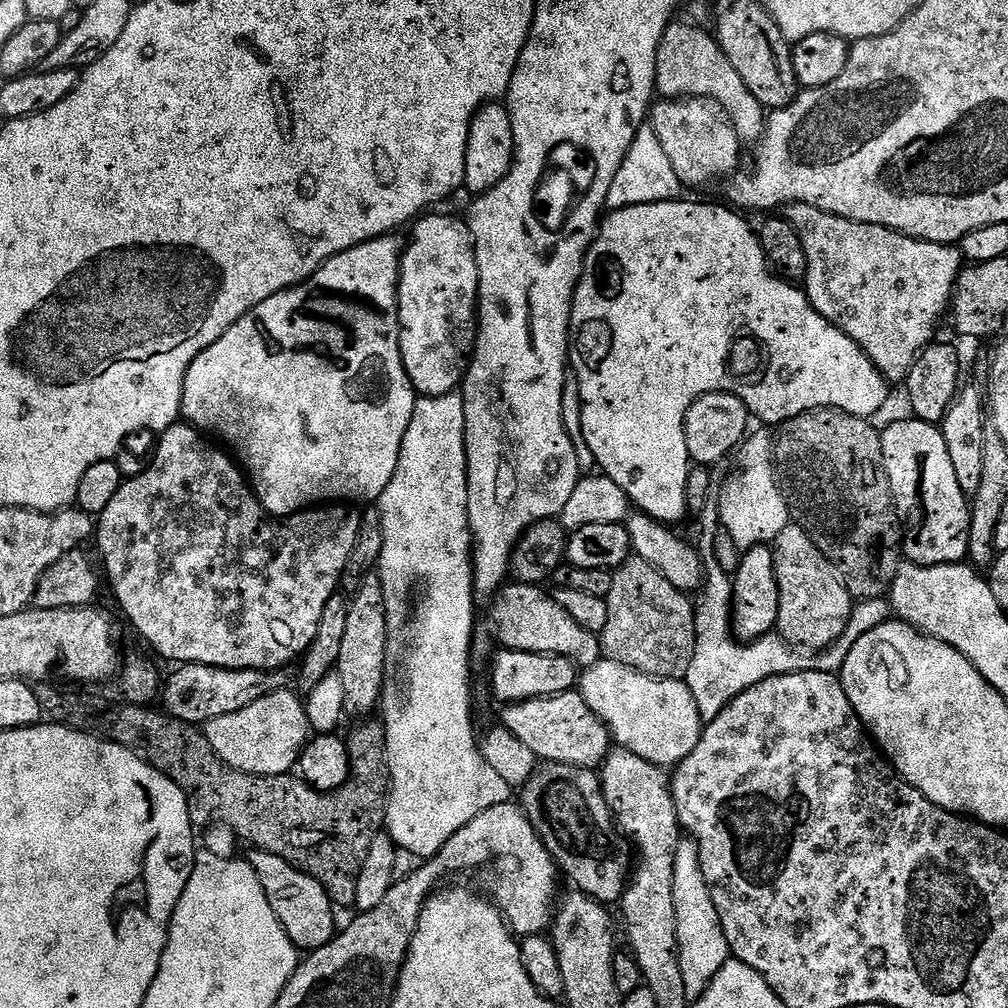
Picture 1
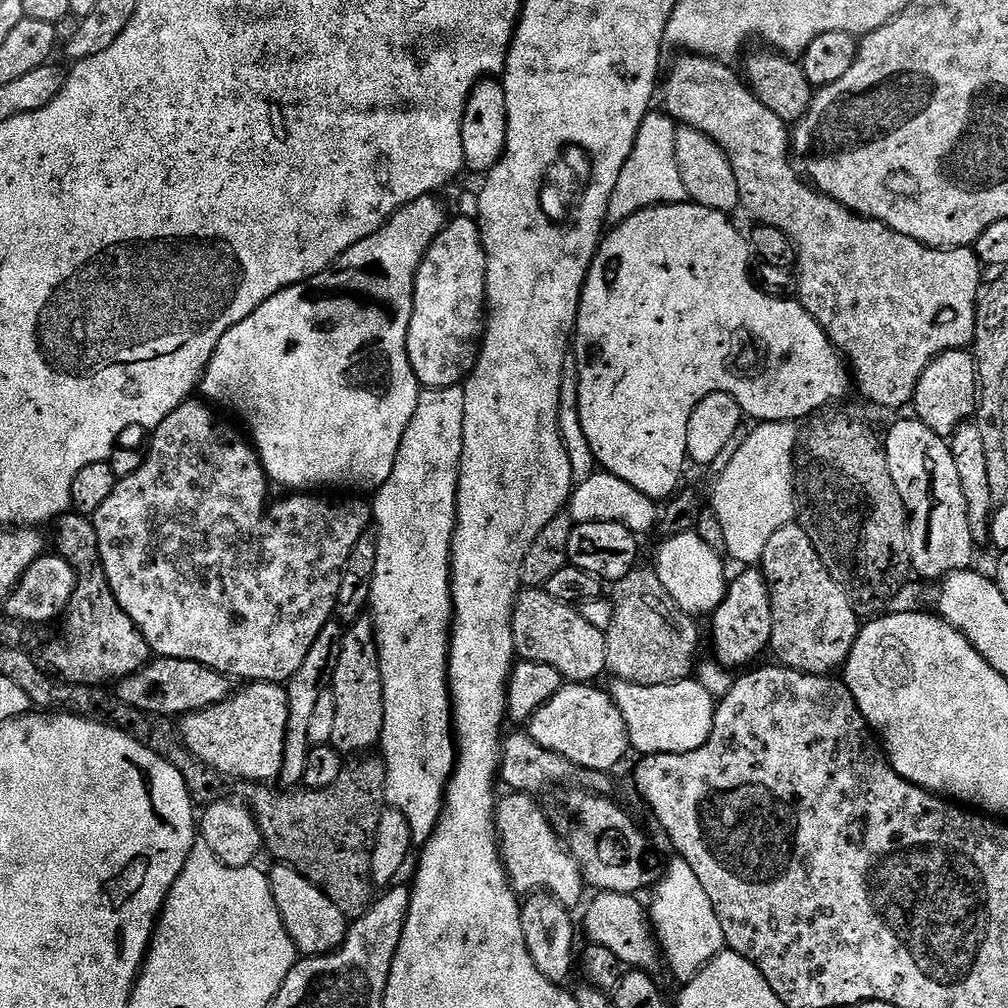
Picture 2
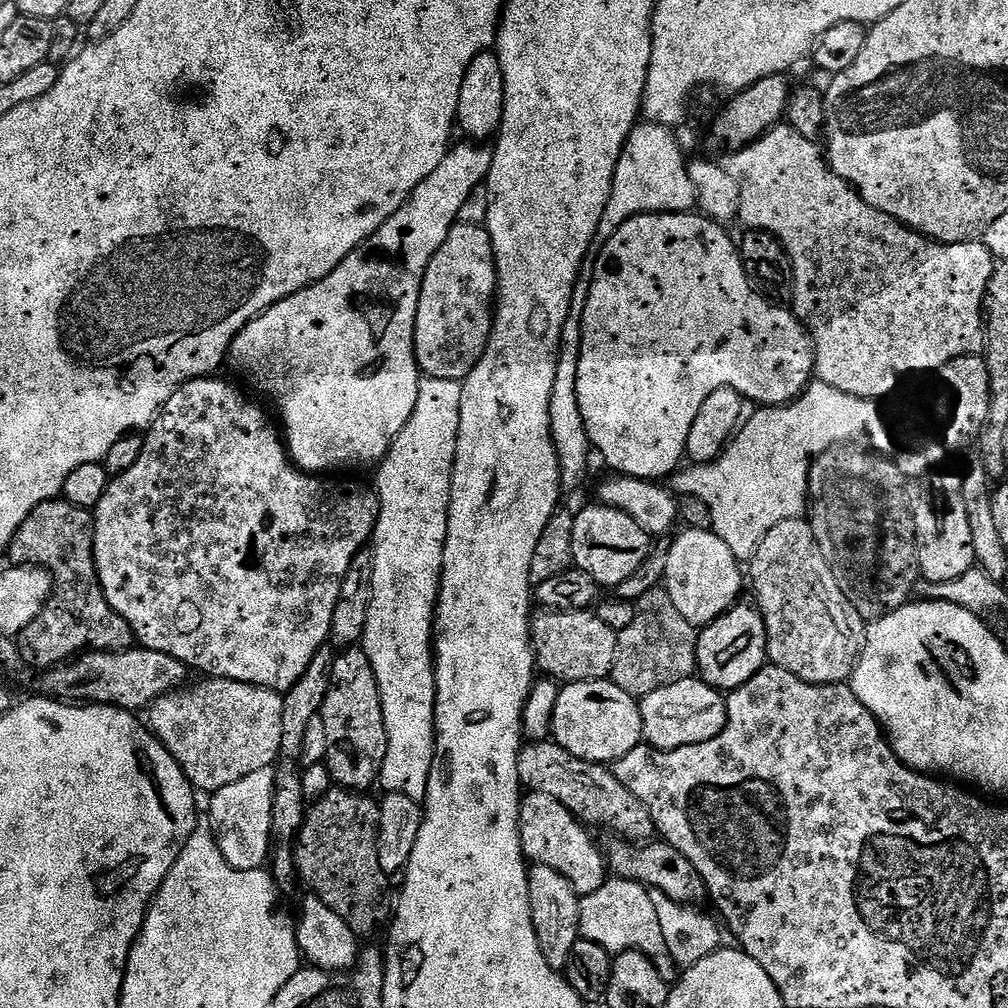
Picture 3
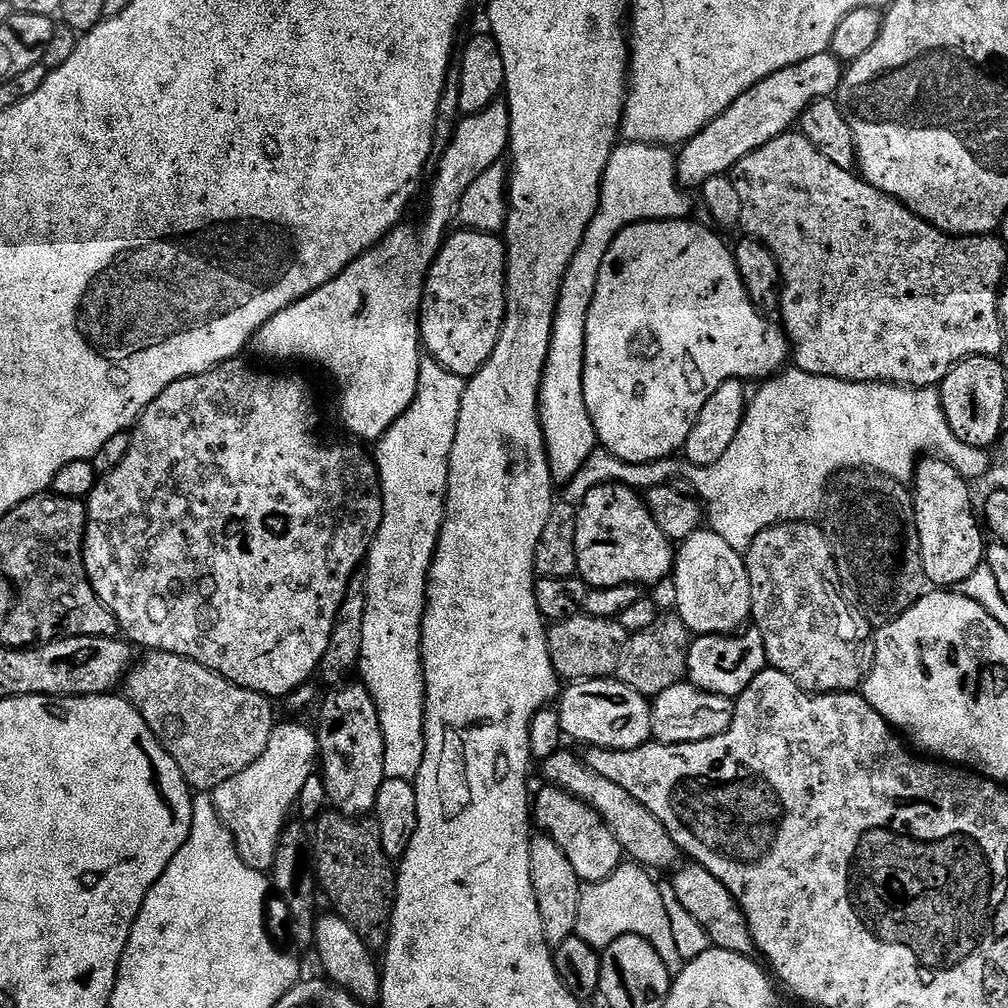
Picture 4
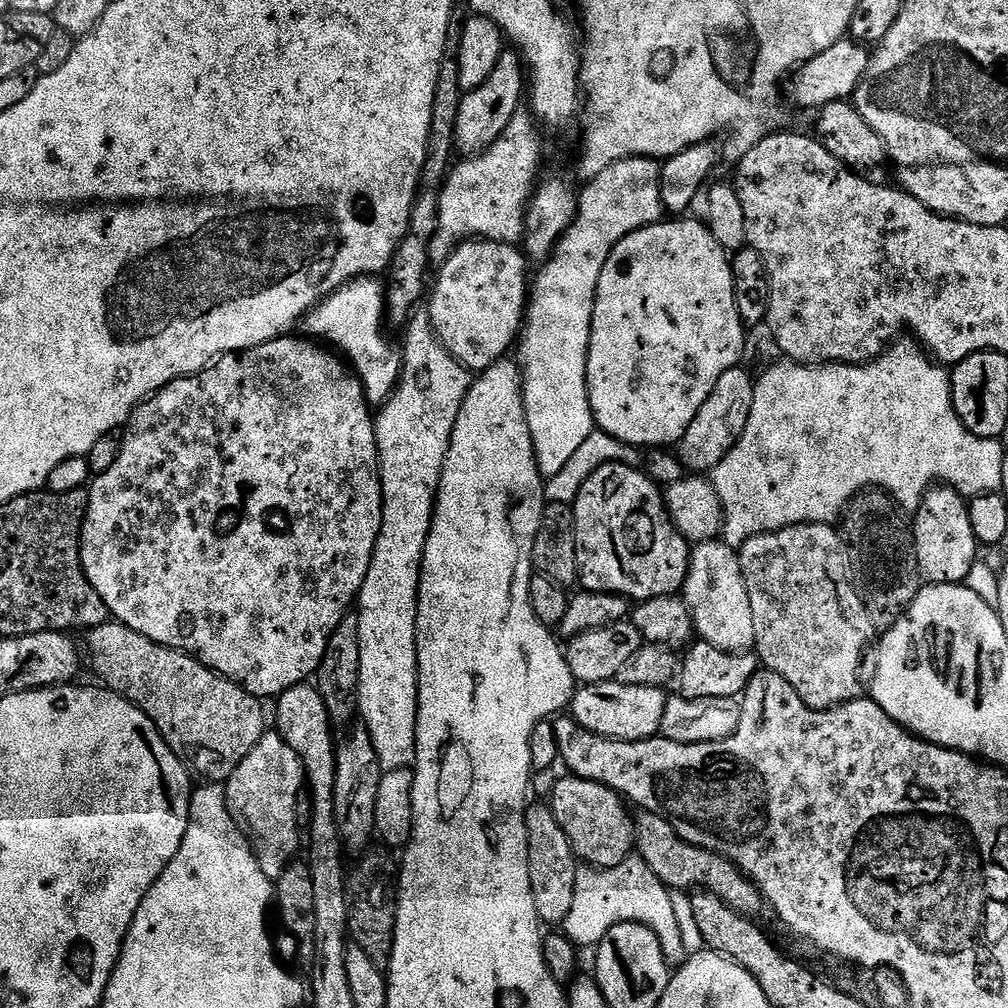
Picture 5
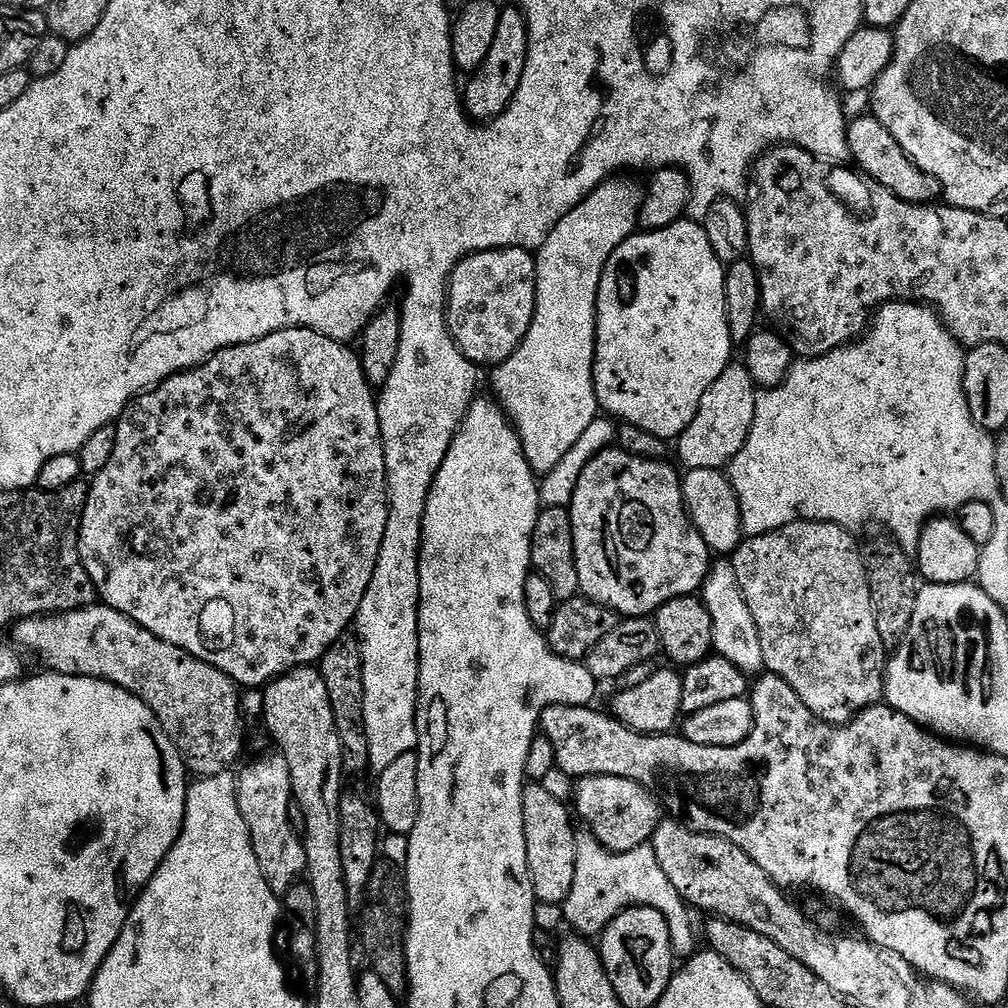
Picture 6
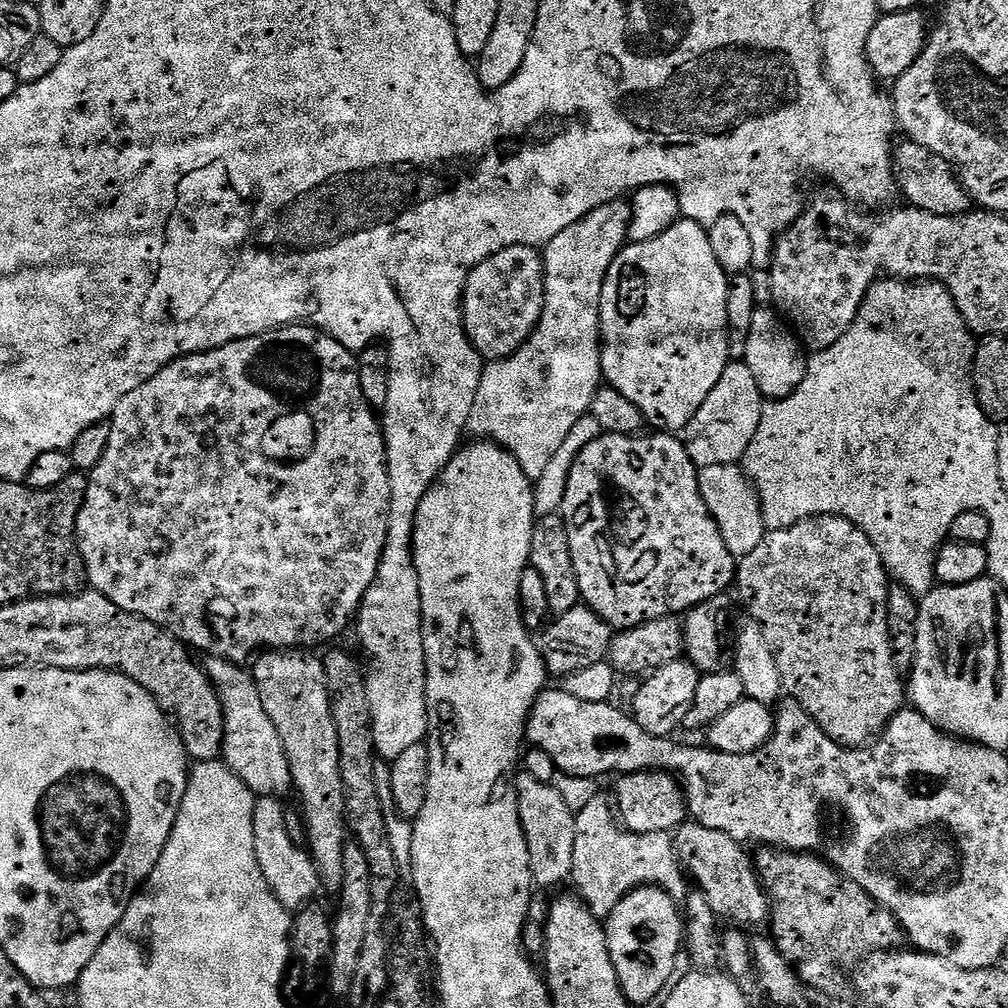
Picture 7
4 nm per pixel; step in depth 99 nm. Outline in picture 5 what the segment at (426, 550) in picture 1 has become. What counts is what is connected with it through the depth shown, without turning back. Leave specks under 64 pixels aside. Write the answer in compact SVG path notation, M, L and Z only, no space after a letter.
M417 311L404 334L400 381L374 416L384 495L382 530L374 546L374 558L370 562L366 582L362 582L358 611L355 613L360 639L360 691L356 693L358 716L364 719L361 720L362 727L374 742L374 750L384 772L406 768L416 762L416 715L420 685L420 677L416 674L416 615L420 597L420 567L426 538L432 529L436 491L442 478L442 466L446 462L446 450L450 446L454 422L458 422L458 410L462 410L462 402L473 381L468 369L463 368L436 337L436 331L428 321L427 311Z

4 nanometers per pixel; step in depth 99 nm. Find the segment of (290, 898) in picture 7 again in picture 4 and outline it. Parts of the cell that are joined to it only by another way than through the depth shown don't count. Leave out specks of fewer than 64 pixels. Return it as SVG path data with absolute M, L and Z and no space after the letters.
M277 723L270 734L270 742L266 742L266 750L262 750L262 758L258 762L250 762L242 774L234 774L234 778L226 778L222 786L211 789L210 795L222 822L230 830L230 834L236 843L238 854L242 862L246 862L248 868L259 872L271 873L274 854L278 850L280 835L283 834L289 823L288 811L291 813L296 807L296 799L306 783L306 778L314 774L320 754L320 742L315 731L312 732L304 724L280 724Z

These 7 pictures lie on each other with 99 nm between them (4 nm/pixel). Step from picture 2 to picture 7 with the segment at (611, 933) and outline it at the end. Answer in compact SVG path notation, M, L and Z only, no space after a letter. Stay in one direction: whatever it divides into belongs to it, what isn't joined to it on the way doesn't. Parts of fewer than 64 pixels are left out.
M599 794L592 798L580 812L576 813L574 826L574 866L572 867L571 883L576 883L575 891L581 900L587 904L588 909L595 916L607 918L614 906L622 900L624 895L641 886L655 886L663 888L671 894L673 900L683 902L689 894L690 888L686 881L682 865L676 859L676 845L673 837L667 832L629 832L623 827L614 811L613 805Z

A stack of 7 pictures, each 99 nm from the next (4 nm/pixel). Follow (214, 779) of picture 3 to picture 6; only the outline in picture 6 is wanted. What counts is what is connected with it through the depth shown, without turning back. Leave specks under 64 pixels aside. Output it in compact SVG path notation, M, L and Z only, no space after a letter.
M97 602L82 610L55 612L52 616L31 616L18 620L11 625L11 632L15 647L25 653L33 652L44 663L45 669L61 672L63 676L105 680L142 698L142 702L146 702L146 706L150 706L150 710L158 718L162 730L166 730L166 734L174 742L184 760L184 767L193 777L227 772L233 767L231 764L239 758L240 751L244 748L244 720L240 717L242 692L238 685L229 676L222 674L222 670L194 658L194 654L186 649L170 642L162 642L162 638L138 626L138 622L126 618L126 614L103 602Z

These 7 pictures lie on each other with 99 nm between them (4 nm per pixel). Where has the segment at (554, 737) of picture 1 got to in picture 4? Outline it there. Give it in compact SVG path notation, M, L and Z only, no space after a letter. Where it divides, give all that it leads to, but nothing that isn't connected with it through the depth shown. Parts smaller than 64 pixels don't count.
M616 678L569 683L558 697L558 711L565 737L588 748L634 750L653 739L649 697Z

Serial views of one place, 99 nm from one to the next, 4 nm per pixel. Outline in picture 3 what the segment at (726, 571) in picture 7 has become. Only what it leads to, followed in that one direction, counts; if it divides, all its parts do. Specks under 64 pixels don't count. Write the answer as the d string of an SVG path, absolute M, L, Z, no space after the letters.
M593 502L589 508L577 511L575 517L573 565L590 574L590 578L605 589L615 590L619 584L626 582L626 578L630 578L630 574L634 574L634 570L646 562L648 553L652 551L653 537L622 510Z

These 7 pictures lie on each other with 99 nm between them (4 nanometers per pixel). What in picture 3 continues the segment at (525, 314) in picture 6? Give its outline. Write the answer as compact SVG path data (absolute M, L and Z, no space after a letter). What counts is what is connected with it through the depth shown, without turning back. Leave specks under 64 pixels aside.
M458 222L450 234L446 234L446 242L442 242L438 254L430 258L430 266L426 266L426 278L422 278L422 294L418 298L416 319L416 361L421 373L430 378L464 381L474 366L482 362L482 354L486 354L486 342L492 333L495 302L496 259L488 229L479 224Z

